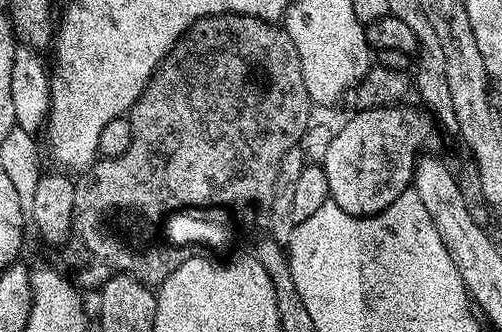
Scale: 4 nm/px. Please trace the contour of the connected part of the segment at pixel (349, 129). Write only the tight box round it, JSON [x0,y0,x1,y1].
[322,108,428,216]

